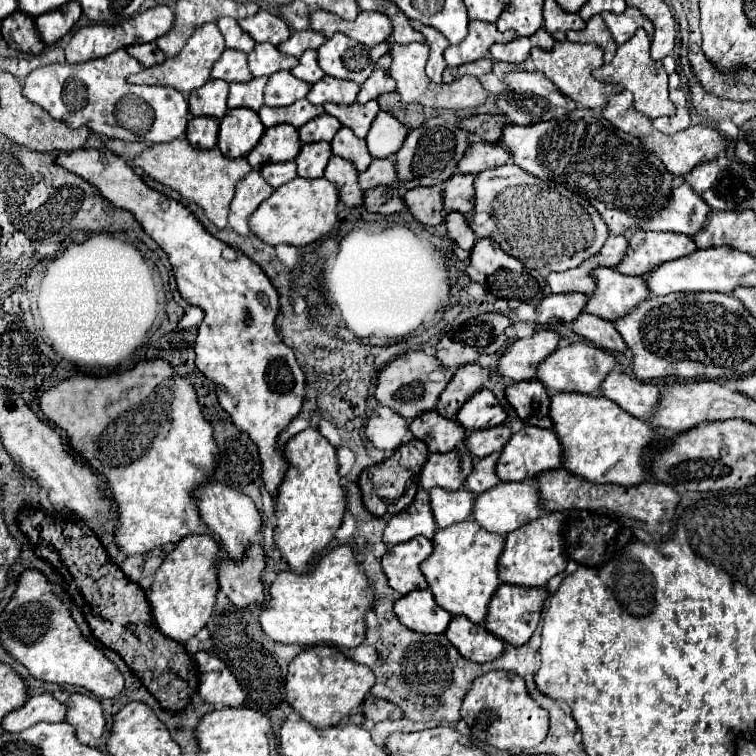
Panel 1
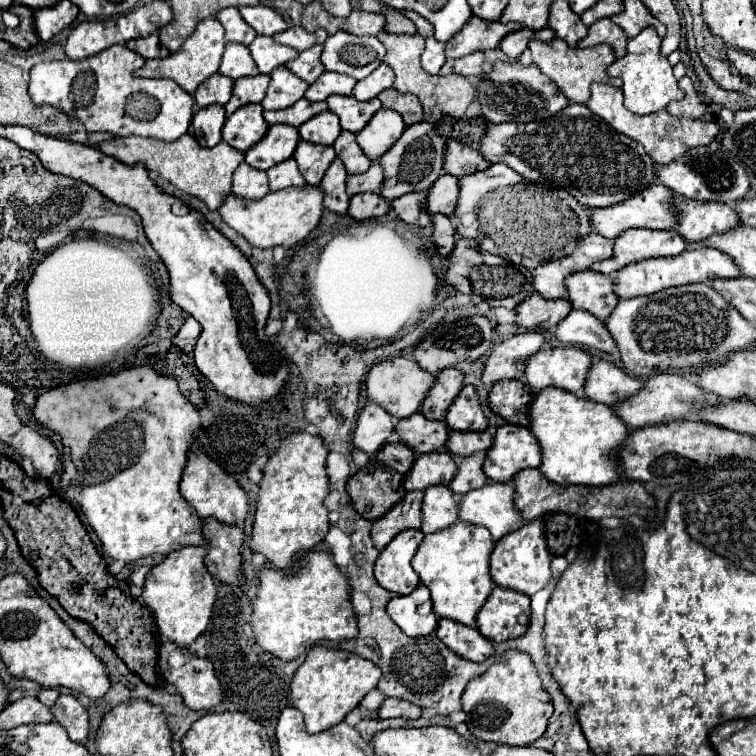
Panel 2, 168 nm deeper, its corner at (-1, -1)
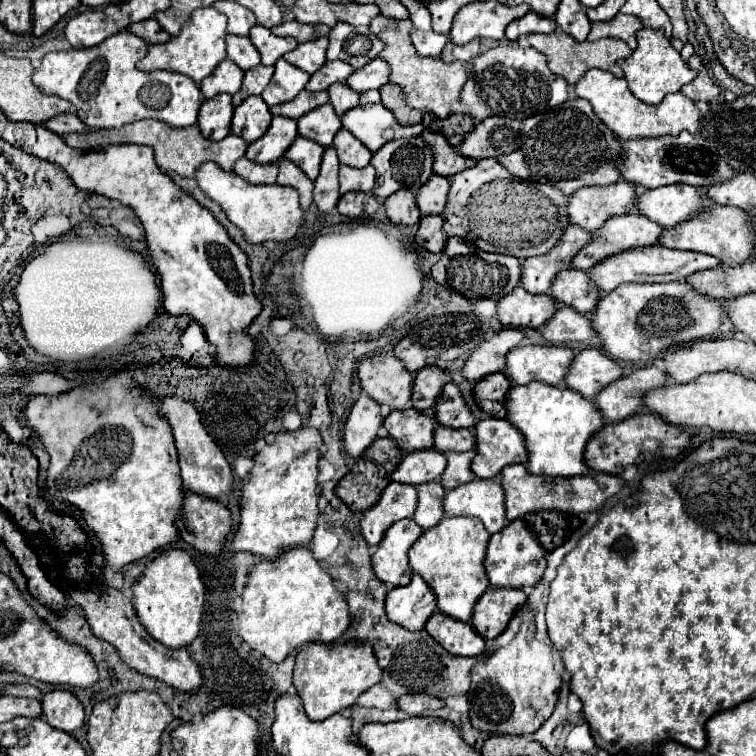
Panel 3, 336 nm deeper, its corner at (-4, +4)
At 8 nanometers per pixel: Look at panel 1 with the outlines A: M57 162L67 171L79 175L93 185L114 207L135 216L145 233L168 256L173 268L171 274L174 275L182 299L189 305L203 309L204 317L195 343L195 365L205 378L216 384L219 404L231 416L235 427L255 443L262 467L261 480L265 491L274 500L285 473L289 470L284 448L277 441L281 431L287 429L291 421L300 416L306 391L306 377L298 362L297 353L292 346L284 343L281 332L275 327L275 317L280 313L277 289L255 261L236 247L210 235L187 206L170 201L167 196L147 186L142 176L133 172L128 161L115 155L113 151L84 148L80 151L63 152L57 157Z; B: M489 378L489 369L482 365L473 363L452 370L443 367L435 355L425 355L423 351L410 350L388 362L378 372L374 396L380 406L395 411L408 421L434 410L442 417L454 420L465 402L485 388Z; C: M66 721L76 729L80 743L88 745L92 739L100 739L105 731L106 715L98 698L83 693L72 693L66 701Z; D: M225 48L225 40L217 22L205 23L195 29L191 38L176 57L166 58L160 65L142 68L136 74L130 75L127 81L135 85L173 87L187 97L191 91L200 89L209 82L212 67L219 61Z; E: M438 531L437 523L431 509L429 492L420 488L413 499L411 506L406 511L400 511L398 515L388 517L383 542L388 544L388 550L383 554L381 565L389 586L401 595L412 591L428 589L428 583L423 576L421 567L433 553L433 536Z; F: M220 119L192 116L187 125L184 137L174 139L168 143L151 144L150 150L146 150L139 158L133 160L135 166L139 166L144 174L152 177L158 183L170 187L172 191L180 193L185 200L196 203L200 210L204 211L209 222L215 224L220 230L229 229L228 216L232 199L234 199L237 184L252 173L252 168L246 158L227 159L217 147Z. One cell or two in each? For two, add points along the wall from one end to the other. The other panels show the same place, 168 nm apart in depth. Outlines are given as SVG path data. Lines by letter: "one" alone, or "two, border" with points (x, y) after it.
A: one
B: two, border (454, 370), (450, 381), (438, 396), (436, 409)
C: one
D: one
E: two, border (431, 540), (419, 535), (404, 542), (388, 546)
F: two, border (185, 137), (185, 140), (191, 147), (207, 149), (216, 146)

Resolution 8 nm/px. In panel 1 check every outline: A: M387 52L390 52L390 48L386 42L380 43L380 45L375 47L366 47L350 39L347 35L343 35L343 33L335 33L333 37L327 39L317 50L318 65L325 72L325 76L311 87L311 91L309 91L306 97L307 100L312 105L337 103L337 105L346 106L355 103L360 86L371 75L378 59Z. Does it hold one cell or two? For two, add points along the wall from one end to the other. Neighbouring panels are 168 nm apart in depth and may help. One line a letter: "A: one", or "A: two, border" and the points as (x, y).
A: two, border (325, 76), (330, 75), (339, 79), (354, 80), (359, 86)

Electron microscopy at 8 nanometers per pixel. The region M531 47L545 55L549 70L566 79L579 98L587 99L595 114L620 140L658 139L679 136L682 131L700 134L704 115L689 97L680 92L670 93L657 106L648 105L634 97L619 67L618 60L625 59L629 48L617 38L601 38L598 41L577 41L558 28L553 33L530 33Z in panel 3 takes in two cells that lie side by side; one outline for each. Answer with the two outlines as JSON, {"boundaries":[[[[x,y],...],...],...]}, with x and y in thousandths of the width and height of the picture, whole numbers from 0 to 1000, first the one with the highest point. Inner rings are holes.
{"boundaries":[[[[738,37],[731,44],[701,44],[698,54],[702,62],[721,73],[726,93],[739,102],[749,104],[751,114],[757,115],[767,107],[779,91],[798,91],[816,103],[825,103],[825,95],[819,89],[817,79],[827,78],[832,63],[827,54],[816,50],[795,50],[791,54],[763,54],[755,46]]],[[[779,91],[767,107],[757,114],[766,130],[776,131],[787,151],[820,185],[870,184],[898,180],[902,173],[926,177],[931,152],[911,128],[899,122],[886,123],[869,140],[857,139],[839,128],[827,103],[816,103],[798,91]]]]}

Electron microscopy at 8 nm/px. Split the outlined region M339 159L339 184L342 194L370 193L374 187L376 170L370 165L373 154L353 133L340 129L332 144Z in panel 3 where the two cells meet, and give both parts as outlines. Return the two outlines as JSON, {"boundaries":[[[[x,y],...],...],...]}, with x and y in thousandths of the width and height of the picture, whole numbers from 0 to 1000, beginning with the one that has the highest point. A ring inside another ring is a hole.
{"boundaries":[[[[452,169],[443,177],[439,194],[446,198],[448,217],[464,222],[487,221],[495,204],[467,176]]],[[[450,217],[448,243],[452,257],[463,254],[489,255],[495,247],[497,225],[492,218],[480,222],[464,222]]]]}

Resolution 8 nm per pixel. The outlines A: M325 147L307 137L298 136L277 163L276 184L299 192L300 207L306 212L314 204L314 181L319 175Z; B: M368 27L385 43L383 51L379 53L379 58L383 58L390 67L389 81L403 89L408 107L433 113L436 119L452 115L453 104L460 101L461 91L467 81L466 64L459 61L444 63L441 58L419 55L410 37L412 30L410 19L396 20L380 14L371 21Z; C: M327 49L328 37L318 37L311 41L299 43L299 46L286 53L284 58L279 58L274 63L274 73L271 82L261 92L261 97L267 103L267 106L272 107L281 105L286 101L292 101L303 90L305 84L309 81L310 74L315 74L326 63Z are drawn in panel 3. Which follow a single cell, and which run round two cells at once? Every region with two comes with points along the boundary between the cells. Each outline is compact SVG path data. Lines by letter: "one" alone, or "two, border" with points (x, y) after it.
A: two, border (284, 158), (286, 157), (294, 162), (313, 182)
B: one
C: two, border (283, 58), (297, 66), (310, 73)

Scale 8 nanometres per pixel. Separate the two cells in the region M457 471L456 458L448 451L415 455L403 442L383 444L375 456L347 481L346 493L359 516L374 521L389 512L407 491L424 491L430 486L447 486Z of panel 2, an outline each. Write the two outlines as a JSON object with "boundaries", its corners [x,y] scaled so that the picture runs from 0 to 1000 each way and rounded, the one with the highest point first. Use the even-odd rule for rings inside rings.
{"boundaries":[[[[533,585],[524,587],[507,587],[496,603],[478,622],[459,636],[458,652],[463,657],[466,669],[475,683],[495,689],[515,677],[528,661],[532,661],[538,651],[534,646],[534,630],[545,614],[548,614],[549,599]]],[[[593,597],[549,602],[545,619],[534,630],[534,646],[537,649],[561,649],[569,643],[591,643],[603,623],[603,606]]]]}

